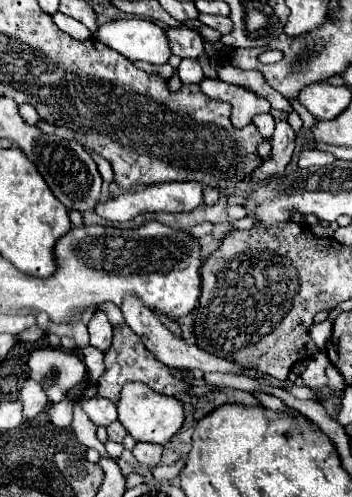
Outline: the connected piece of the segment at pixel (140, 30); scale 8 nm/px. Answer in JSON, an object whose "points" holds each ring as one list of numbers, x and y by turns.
{"points":[[126,18,98,28,96,38,124,54,128,60,144,60,156,66,168,64,172,50,166,32,148,20]]}

